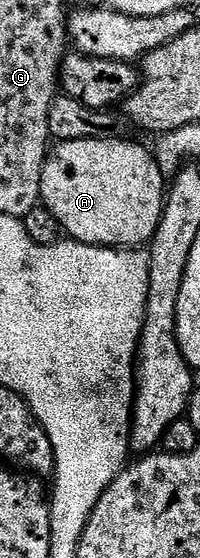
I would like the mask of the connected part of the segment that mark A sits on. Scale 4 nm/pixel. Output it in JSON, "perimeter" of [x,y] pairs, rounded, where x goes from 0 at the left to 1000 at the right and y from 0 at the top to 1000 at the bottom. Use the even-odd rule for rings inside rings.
{"perimeter":[[[555,246],[550,249],[370,249],[365,253],[310,253],[255,262],[250,272],[220,283],[210,299],[210,335],[200,337],[200,357],[215,373],[245,375],[290,392],[305,412],[355,430],[405,432],[415,439],[535,439],[545,443],[720,443],[760,430],[765,418],[790,414],[800,394],[820,384],[820,364],[830,358],[830,312],[800,305],[800,294],[780,289],[765,269],[720,260],[695,260],[680,253],[640,253],[620,246]],[[700,367],[740,367],[740,410],[700,418]]]}

